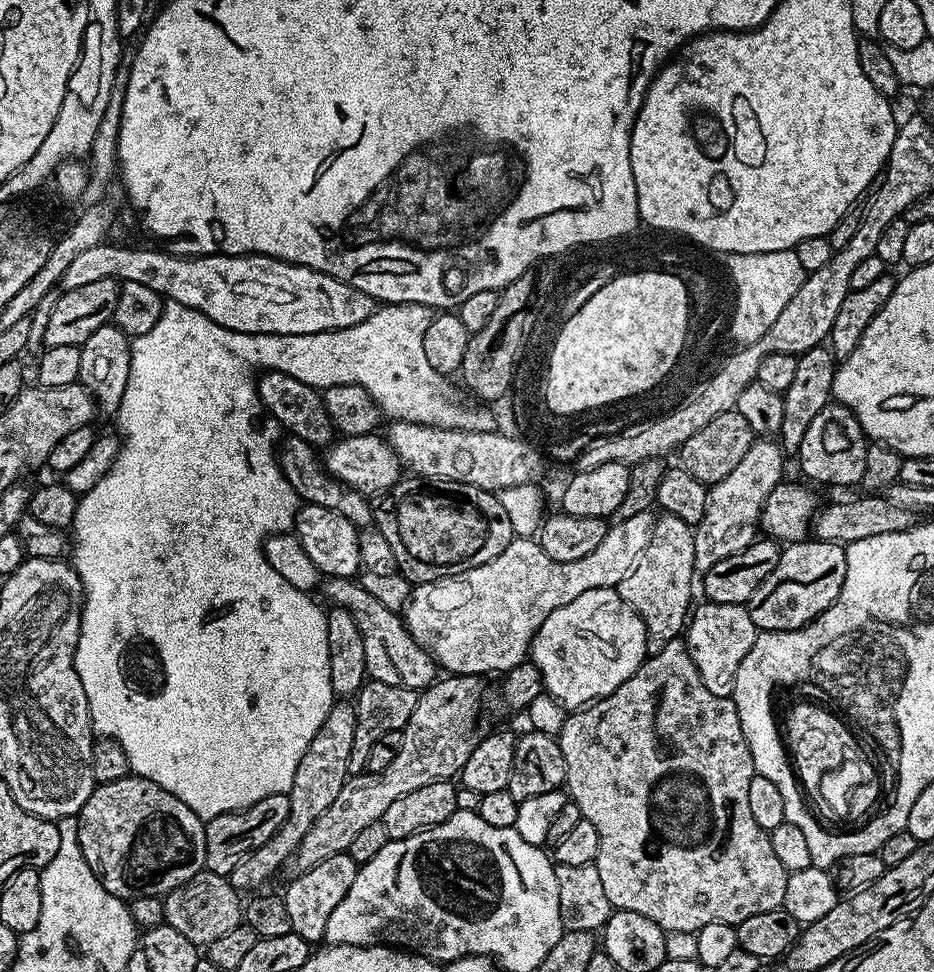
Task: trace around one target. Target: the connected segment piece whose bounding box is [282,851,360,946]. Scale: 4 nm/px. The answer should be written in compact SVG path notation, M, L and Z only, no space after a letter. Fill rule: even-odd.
M347 852L330 854L330 858L322 858L318 866L310 866L303 869L288 884L288 889L282 892L286 902L286 910L290 914L290 926L303 938L309 946L316 946L321 943L326 934L326 922L330 922L330 914L346 898L350 886L354 886L354 878L358 874L360 865L350 858Z

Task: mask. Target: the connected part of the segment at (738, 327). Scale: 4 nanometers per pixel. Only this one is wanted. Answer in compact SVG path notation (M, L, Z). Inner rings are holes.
M790 248L778 250L777 252L765 252L763 256L735 256L731 259L732 273L734 274L735 307L731 309L730 323L727 325L727 335L732 335L733 345L743 346L758 342L766 330L770 330L770 325L776 321L778 314L782 314L786 302L798 294L798 286L802 286L805 272L802 270L802 262L798 262L798 254Z

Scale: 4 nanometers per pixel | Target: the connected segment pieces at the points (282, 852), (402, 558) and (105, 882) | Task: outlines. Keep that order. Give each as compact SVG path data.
M348 700L333 703L326 721L314 734L314 739L298 762L298 770L294 770L294 782L287 792L290 798L290 814L274 834L270 834L270 842L262 842L254 854L242 858L234 870L230 870L228 881L241 893L252 894L260 888L284 863L291 861L296 855L302 838L310 832L310 827L330 808L338 798L342 786L349 779L349 758L354 744L354 727L357 726L355 705Z
M402 478L387 492L377 495L371 501L371 506L376 531L382 534L382 538L386 538L386 542L390 542L400 575L413 586L474 570L474 566L482 566L482 562L498 558L498 554L502 554L502 550L506 550L506 546L510 546L514 539L506 506L502 506L499 495L462 482Z
M130 774L126 778L122 778L118 782L106 782L105 784L97 784L92 789L90 798L86 798L86 802L82 806L82 810L78 813L78 823L76 826L76 843L80 845L82 854L84 855L83 863L88 864L88 868L93 872L95 883L101 884L107 892L114 894L116 899L122 901L130 901L139 896L158 896L165 897L168 893L175 890L178 886L182 886L186 882L190 882L190 878L194 878L194 874L205 871L204 863L206 862L206 834L204 833L205 821L201 820L198 814L194 814L194 810L190 810L190 806L186 806L186 802L182 802L178 798L174 798L174 794L170 794L166 790L162 790L162 786L158 786L154 782L150 782L146 778Z

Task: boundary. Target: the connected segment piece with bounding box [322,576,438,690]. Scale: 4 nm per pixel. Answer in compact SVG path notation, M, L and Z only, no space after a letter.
M334 576L323 581L323 588L325 598L332 600L328 602L335 607L345 608L354 618L354 622L358 622L358 630L362 630L362 638L366 646L366 670L369 677L376 678L381 675L381 648L385 658L388 659L389 666L392 667L393 674L391 673L391 675L408 688L423 690L437 679L438 665L436 661L409 634L408 625L397 613L386 610L386 606L382 606L382 602L377 602L371 594L366 594L366 590L355 579Z

